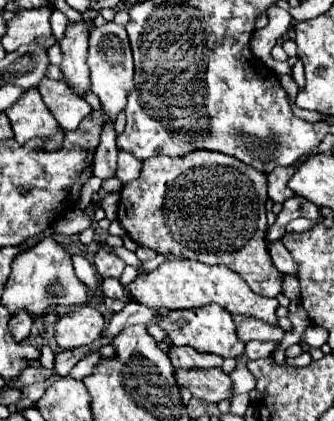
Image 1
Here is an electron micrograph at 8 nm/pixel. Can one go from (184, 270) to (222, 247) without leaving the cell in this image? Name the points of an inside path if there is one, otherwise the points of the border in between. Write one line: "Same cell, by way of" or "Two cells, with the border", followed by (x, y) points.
Two cells, with the border (168, 258), (196, 260), (211, 266), (225, 265), (238, 273), (254, 293), (264, 297), (276, 298)

